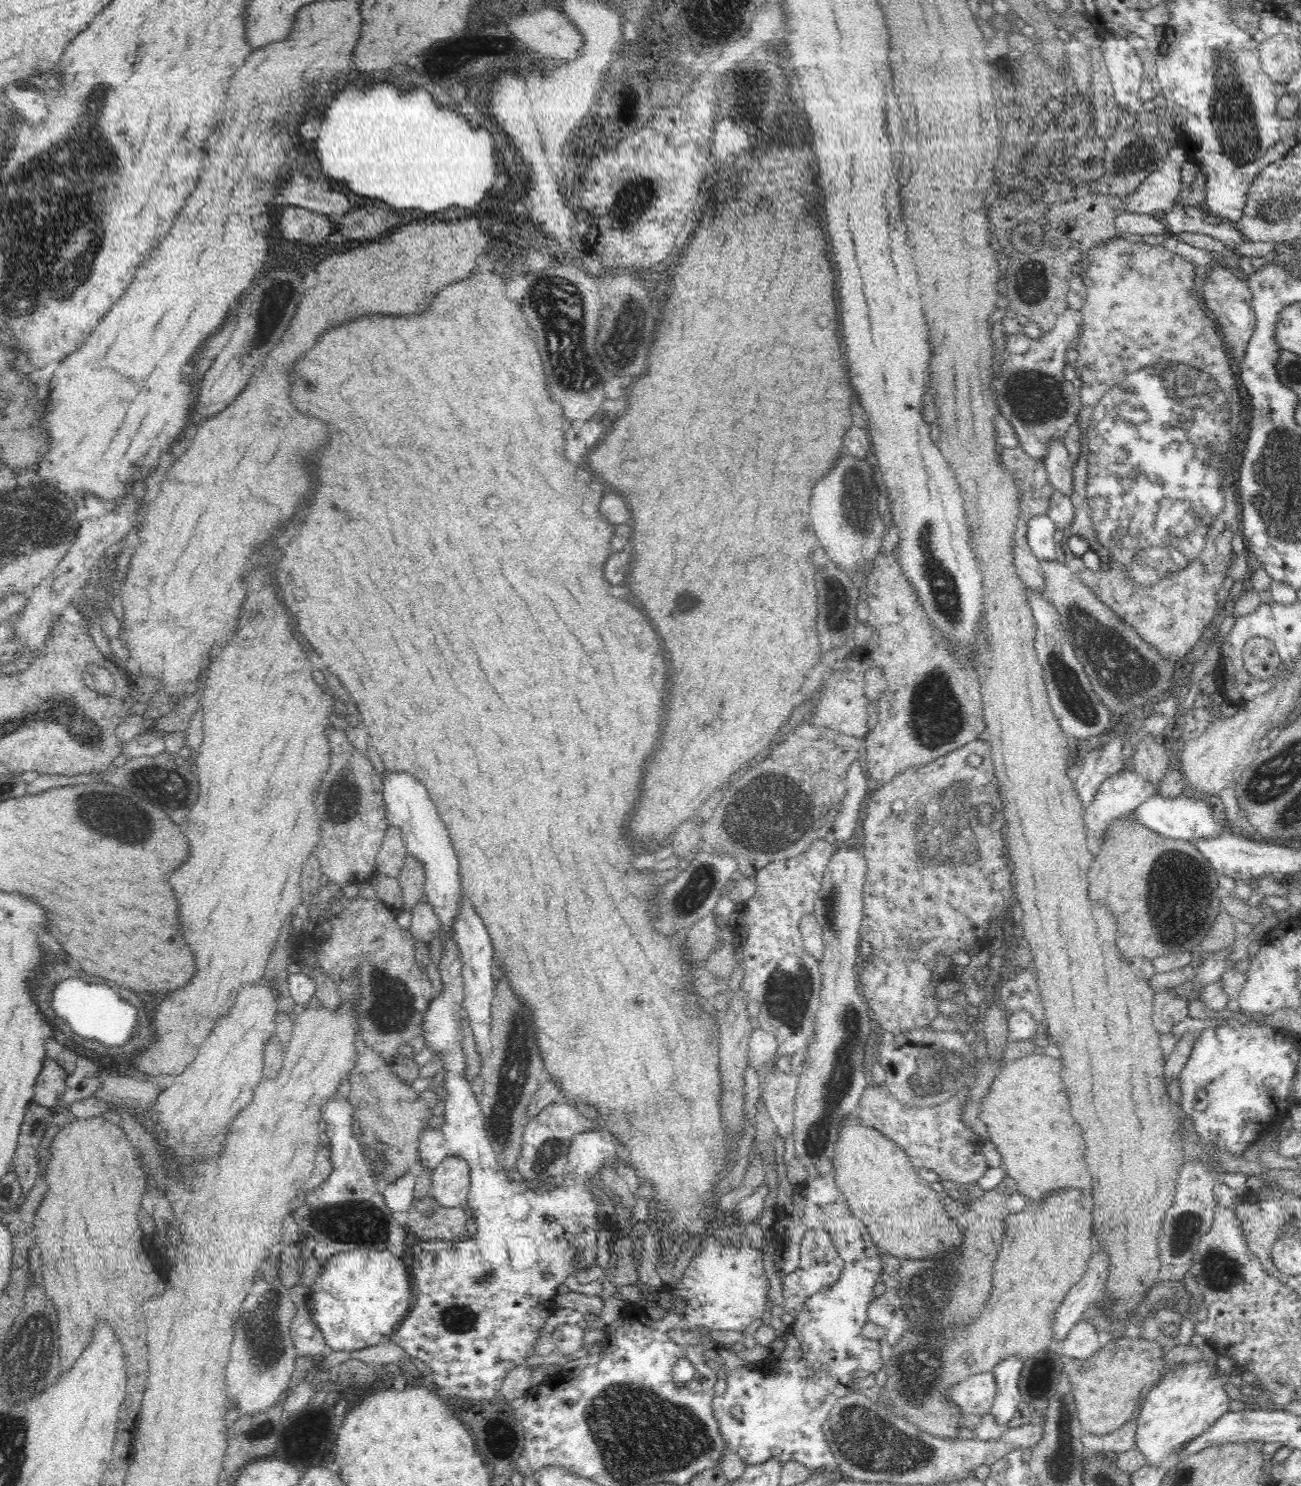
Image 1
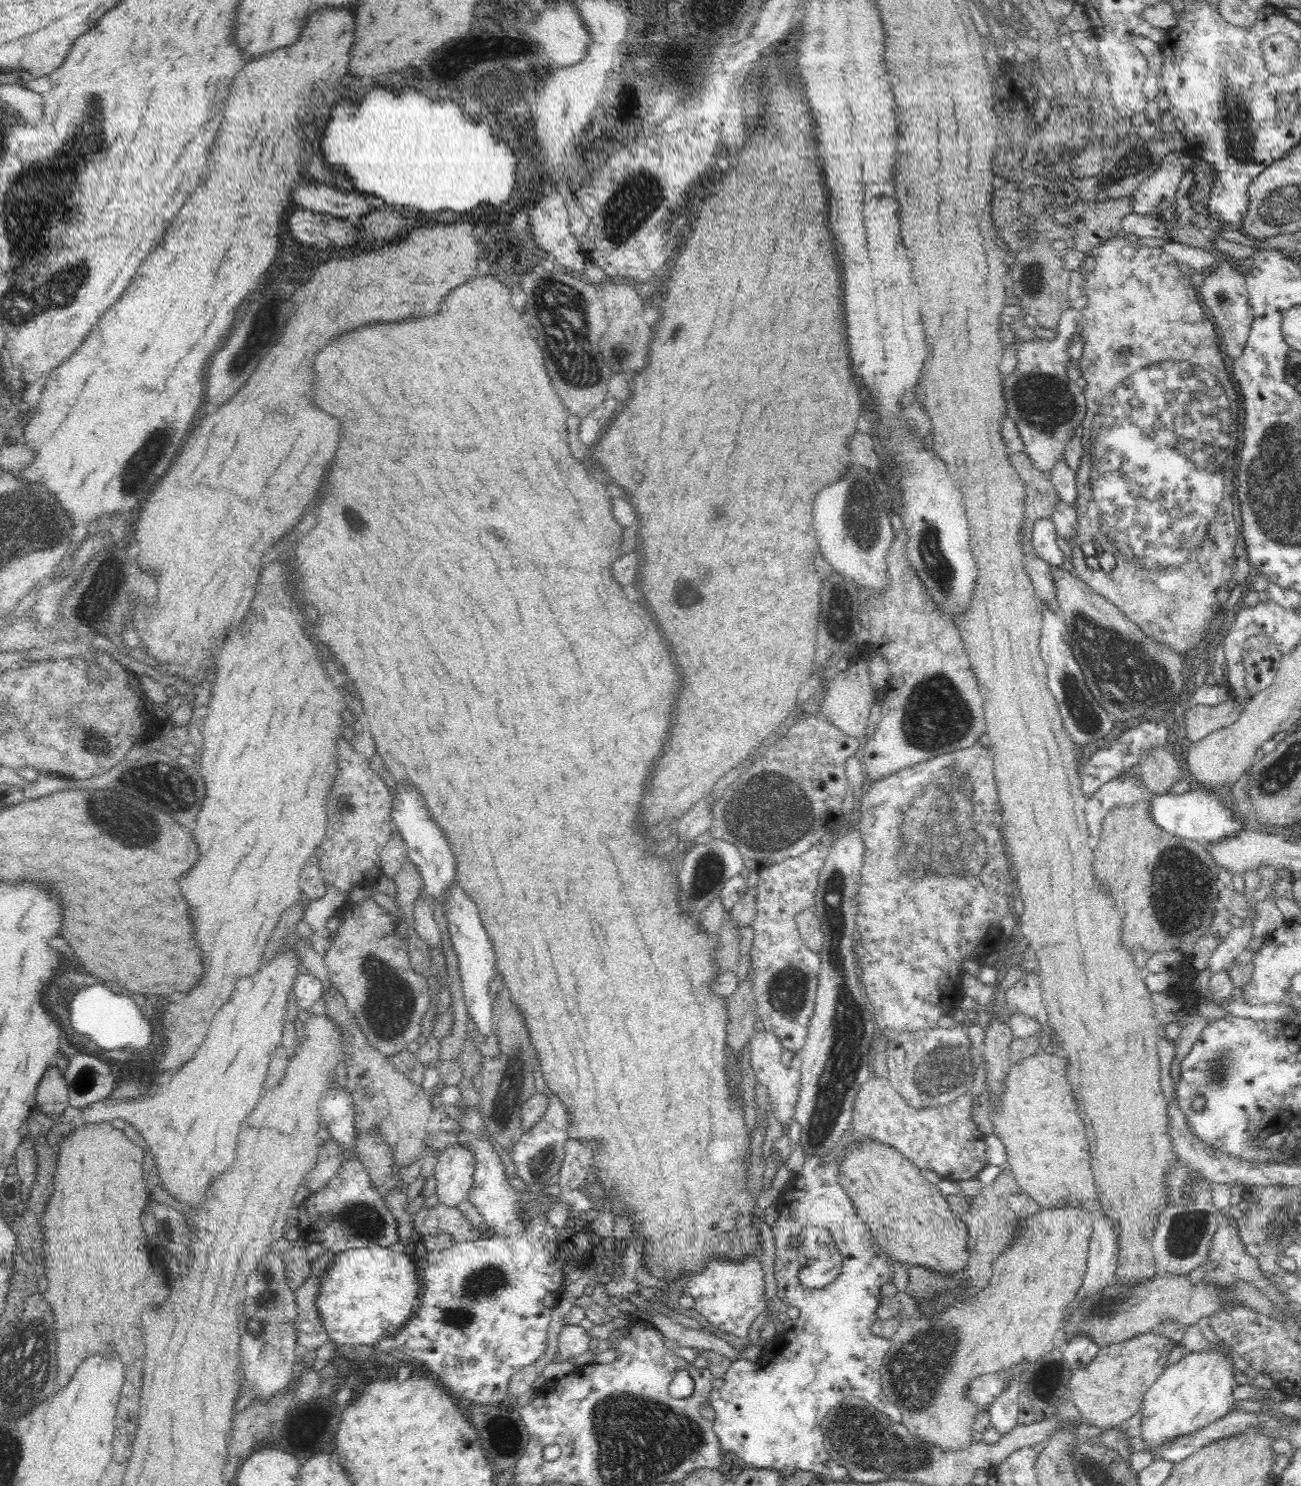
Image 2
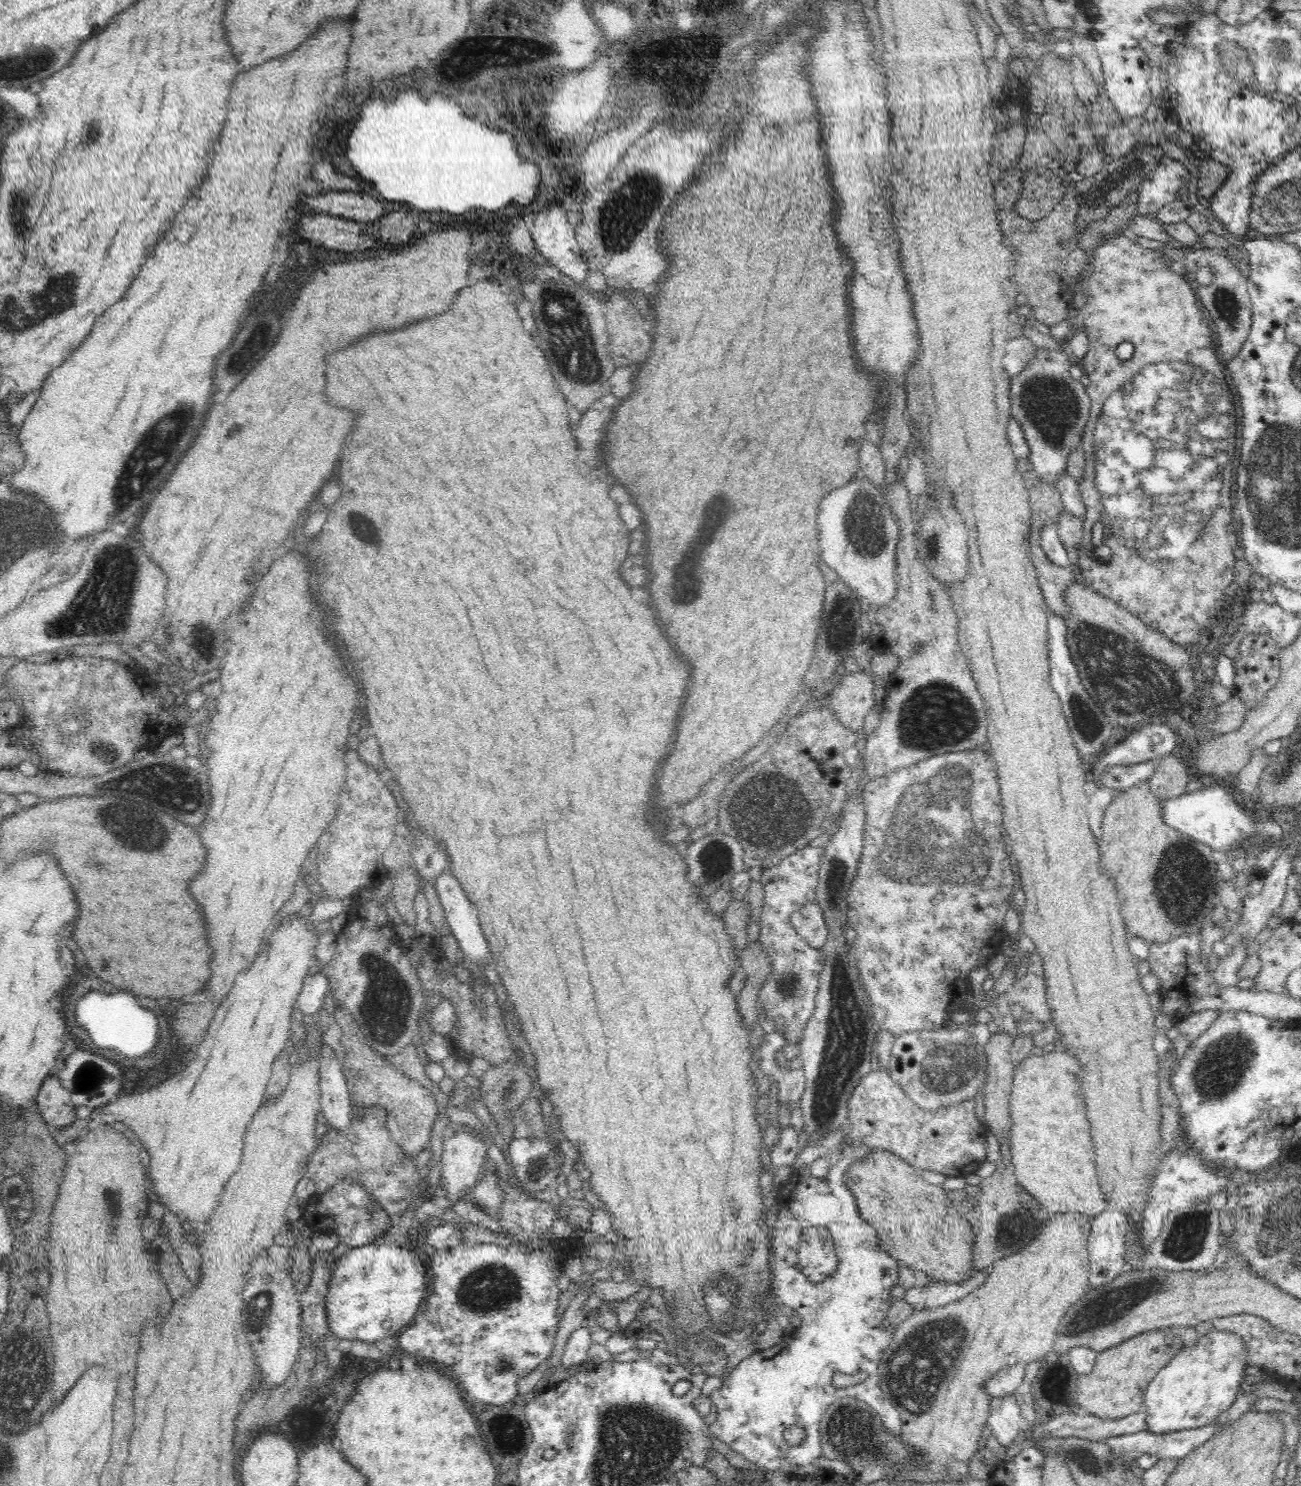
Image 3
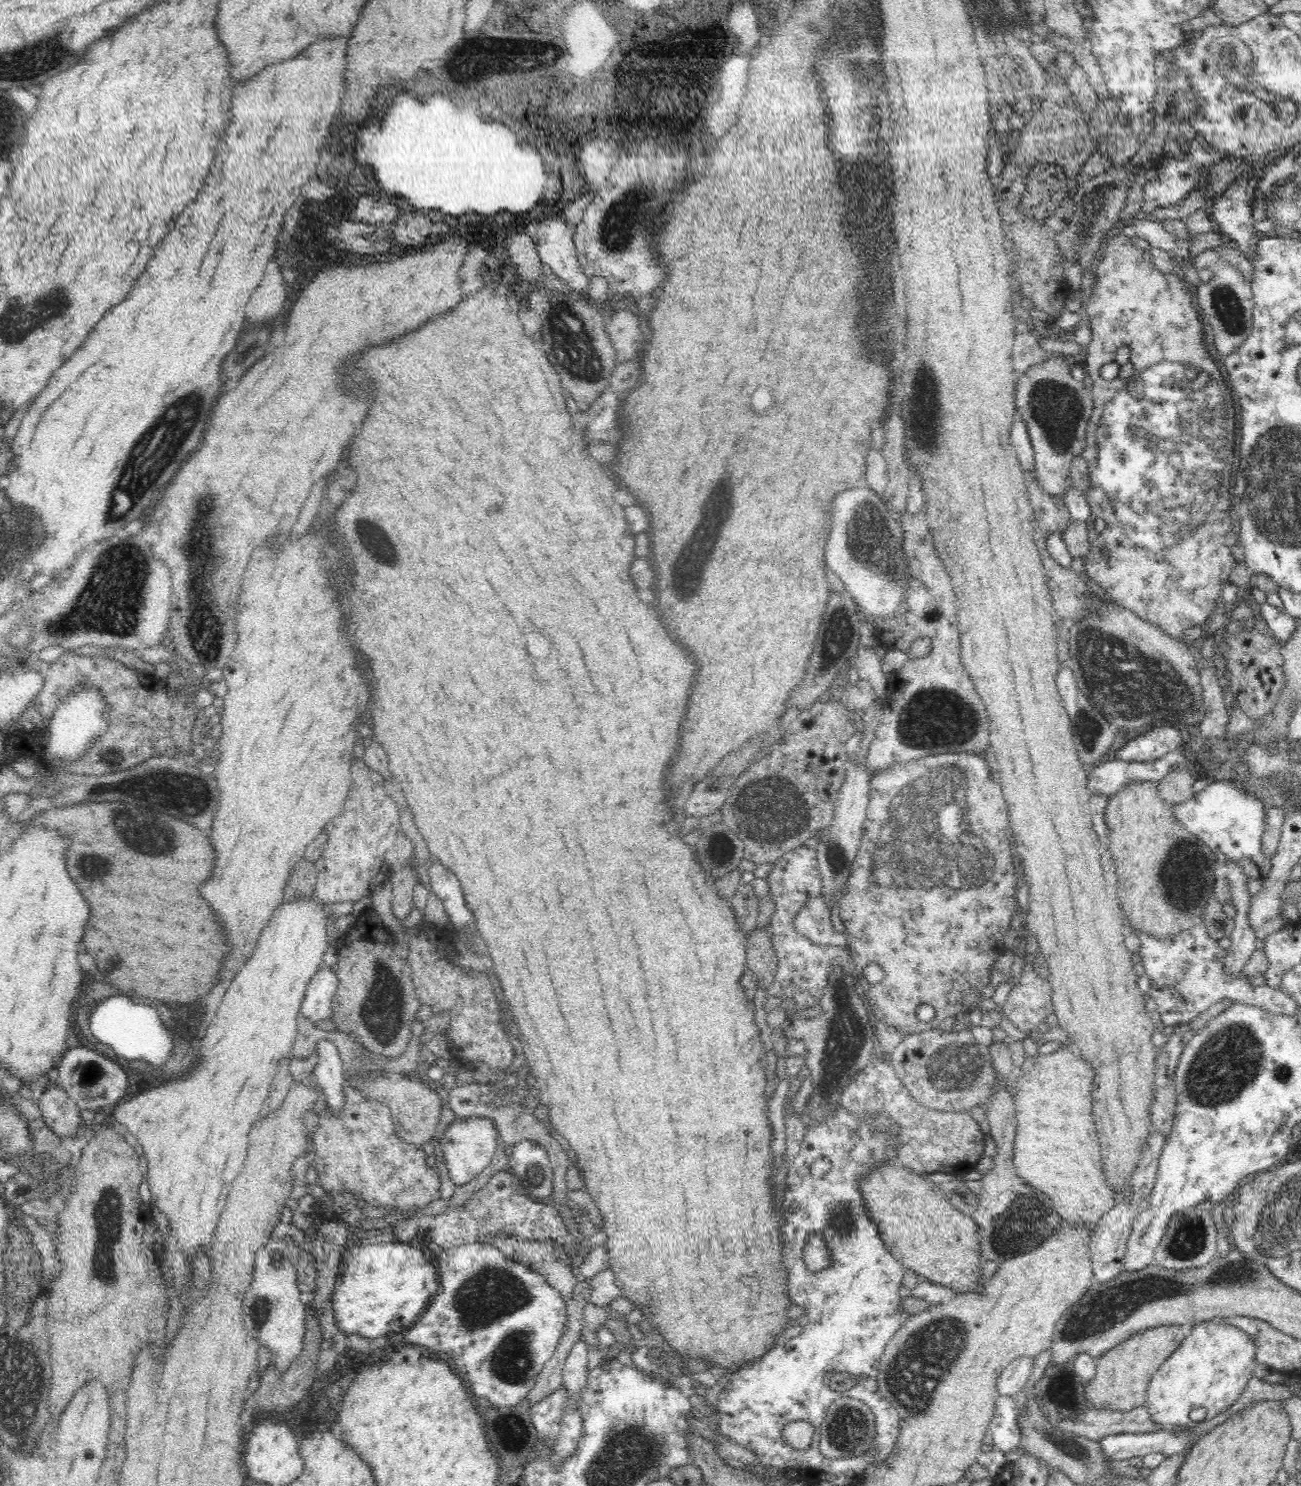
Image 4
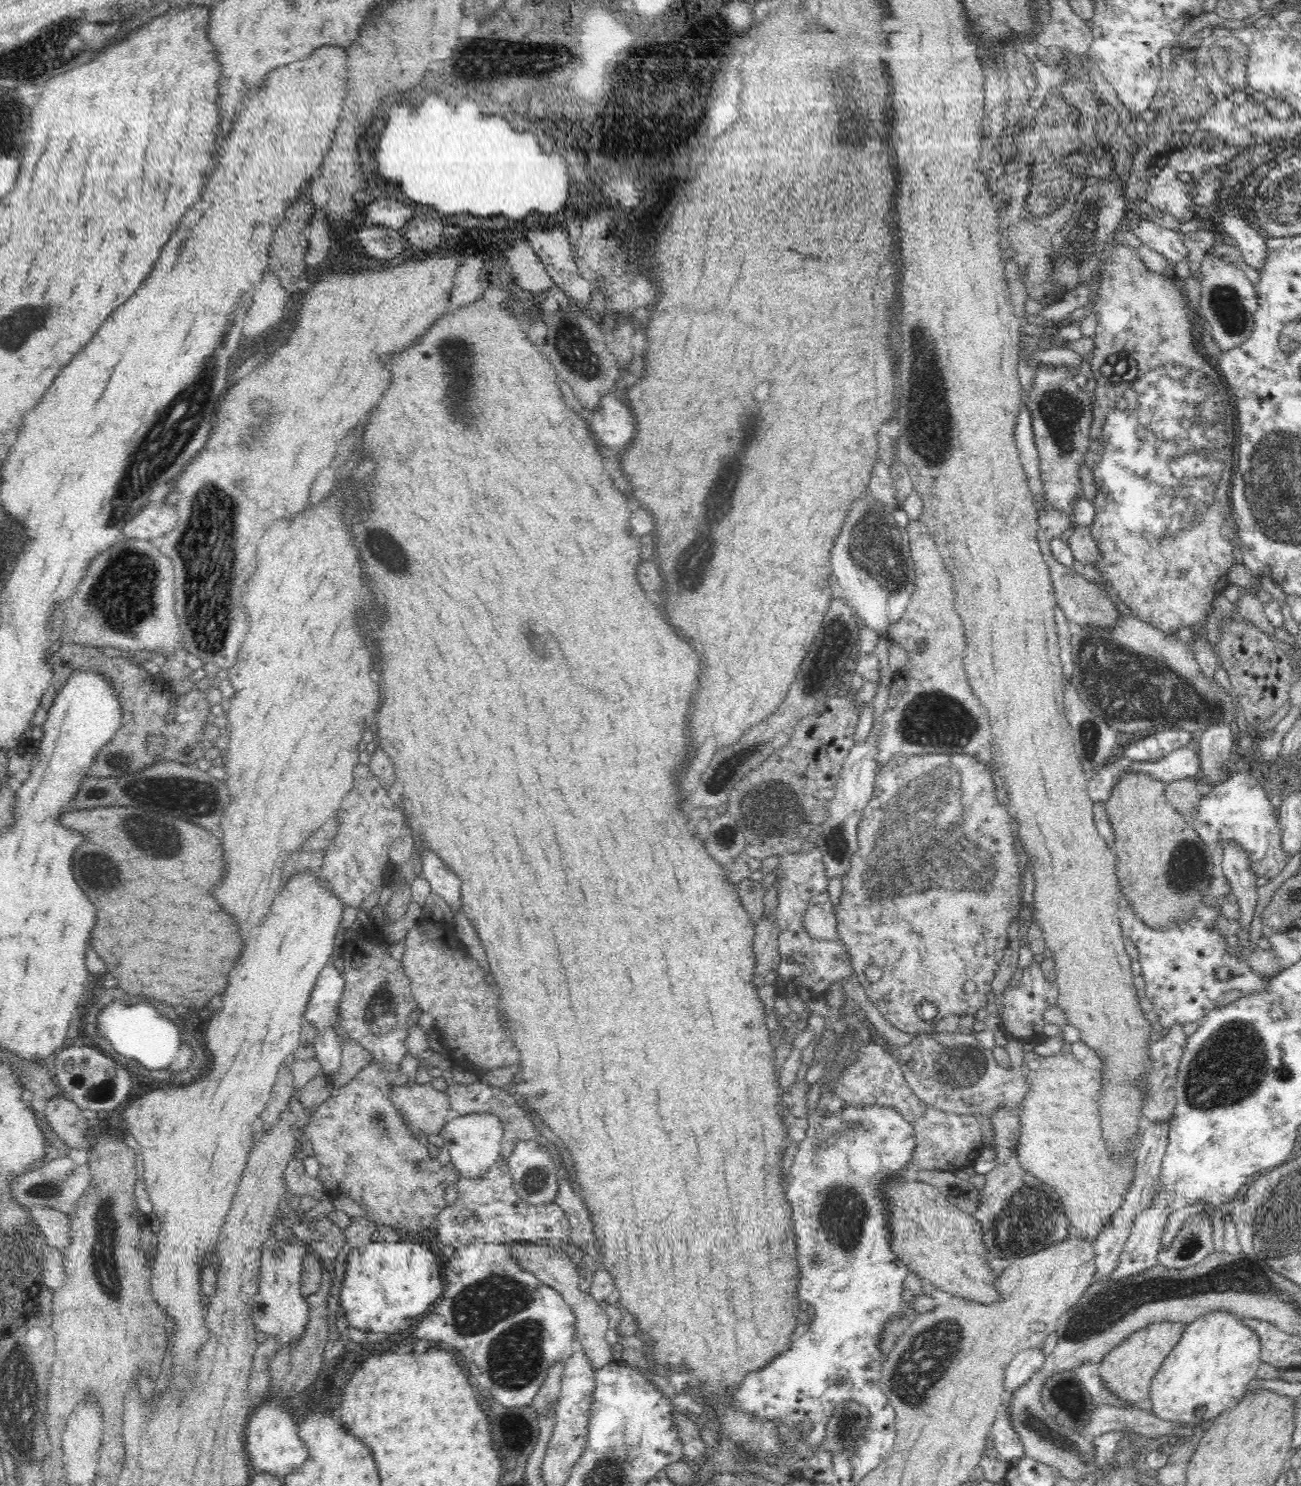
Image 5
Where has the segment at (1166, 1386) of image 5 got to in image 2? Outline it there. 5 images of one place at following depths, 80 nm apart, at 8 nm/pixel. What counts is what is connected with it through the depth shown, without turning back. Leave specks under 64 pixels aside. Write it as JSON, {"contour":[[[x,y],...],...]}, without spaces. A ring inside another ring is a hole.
{"contour":[[[1213,1343],[1206,1352],[1190,1352],[1177,1364],[1167,1366],[1143,1398],[1142,1441],[1149,1448],[1162,1448],[1226,1416],[1234,1408],[1237,1373],[1234,1363],[1220,1350],[1220,1344]]]}

